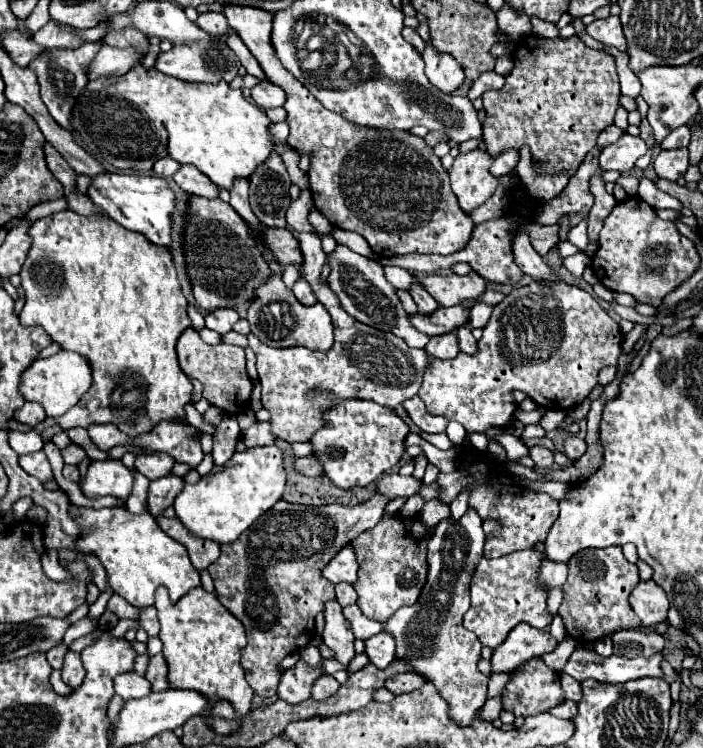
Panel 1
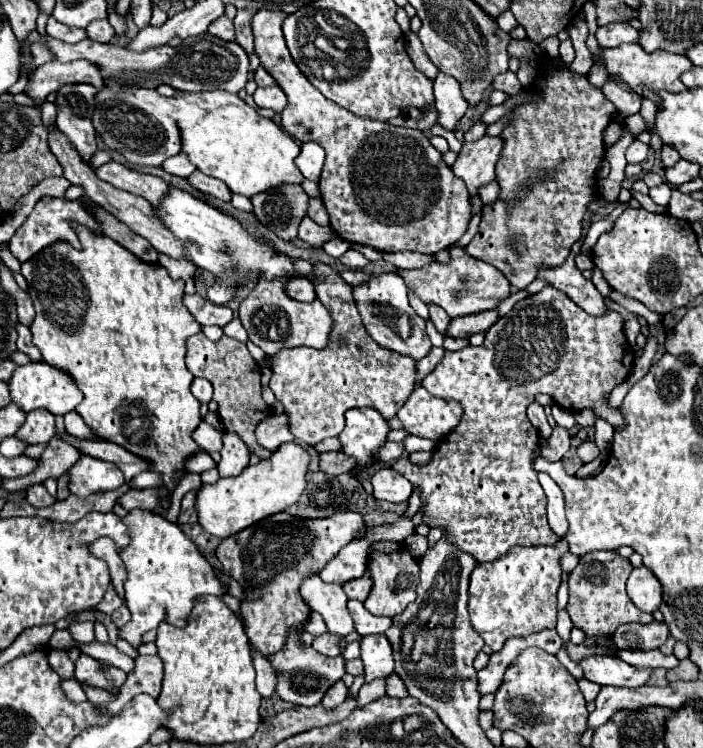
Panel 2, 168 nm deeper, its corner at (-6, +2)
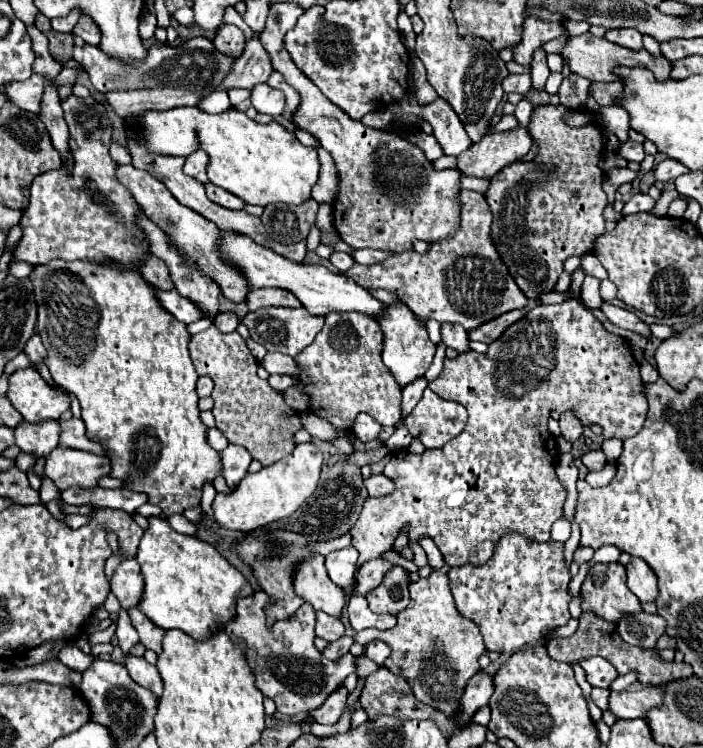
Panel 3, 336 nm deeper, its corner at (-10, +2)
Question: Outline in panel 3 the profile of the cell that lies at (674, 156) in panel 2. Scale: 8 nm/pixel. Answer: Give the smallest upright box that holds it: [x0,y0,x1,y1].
[655,158,687,182]

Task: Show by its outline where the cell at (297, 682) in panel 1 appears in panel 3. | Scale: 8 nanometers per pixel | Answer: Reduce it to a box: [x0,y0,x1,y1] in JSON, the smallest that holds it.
[227,590,355,716]

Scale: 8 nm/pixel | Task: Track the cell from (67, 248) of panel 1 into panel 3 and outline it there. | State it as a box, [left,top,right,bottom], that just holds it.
[31,260,221,522]

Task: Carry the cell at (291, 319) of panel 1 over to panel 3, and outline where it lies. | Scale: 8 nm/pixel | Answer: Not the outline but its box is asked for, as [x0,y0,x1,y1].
[241,308,325,356]

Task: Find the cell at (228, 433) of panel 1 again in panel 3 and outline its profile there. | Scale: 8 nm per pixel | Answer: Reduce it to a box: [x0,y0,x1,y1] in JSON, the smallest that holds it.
[221,444,251,488]

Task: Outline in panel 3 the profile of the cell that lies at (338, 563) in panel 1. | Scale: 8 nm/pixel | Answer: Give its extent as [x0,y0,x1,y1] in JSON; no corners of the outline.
[325,546,359,590]

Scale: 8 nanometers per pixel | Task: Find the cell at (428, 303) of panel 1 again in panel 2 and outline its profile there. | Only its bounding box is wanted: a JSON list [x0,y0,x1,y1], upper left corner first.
[429,304,451,336]

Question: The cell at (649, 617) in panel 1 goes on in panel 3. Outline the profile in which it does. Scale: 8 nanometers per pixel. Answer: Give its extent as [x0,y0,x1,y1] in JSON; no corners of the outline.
[627,558,659,602]

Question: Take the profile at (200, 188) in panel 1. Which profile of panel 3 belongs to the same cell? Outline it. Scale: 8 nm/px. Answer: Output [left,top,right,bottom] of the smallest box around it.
[205,182,245,210]

